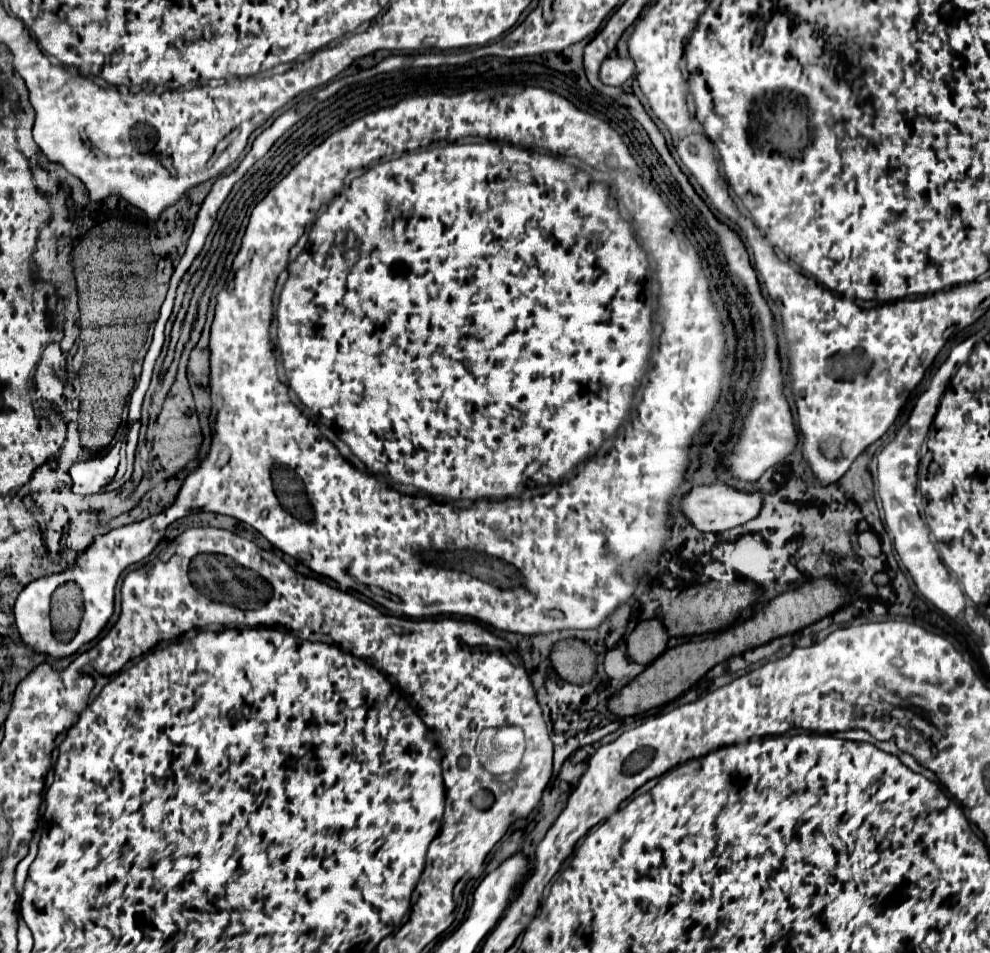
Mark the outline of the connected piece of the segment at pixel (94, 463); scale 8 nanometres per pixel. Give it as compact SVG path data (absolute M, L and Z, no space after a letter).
M119 444L109 448L101 456L103 458L91 458L71 466L75 494L91 496L91 494L115 490L119 486L119 482L115 480L115 472L119 464Z

